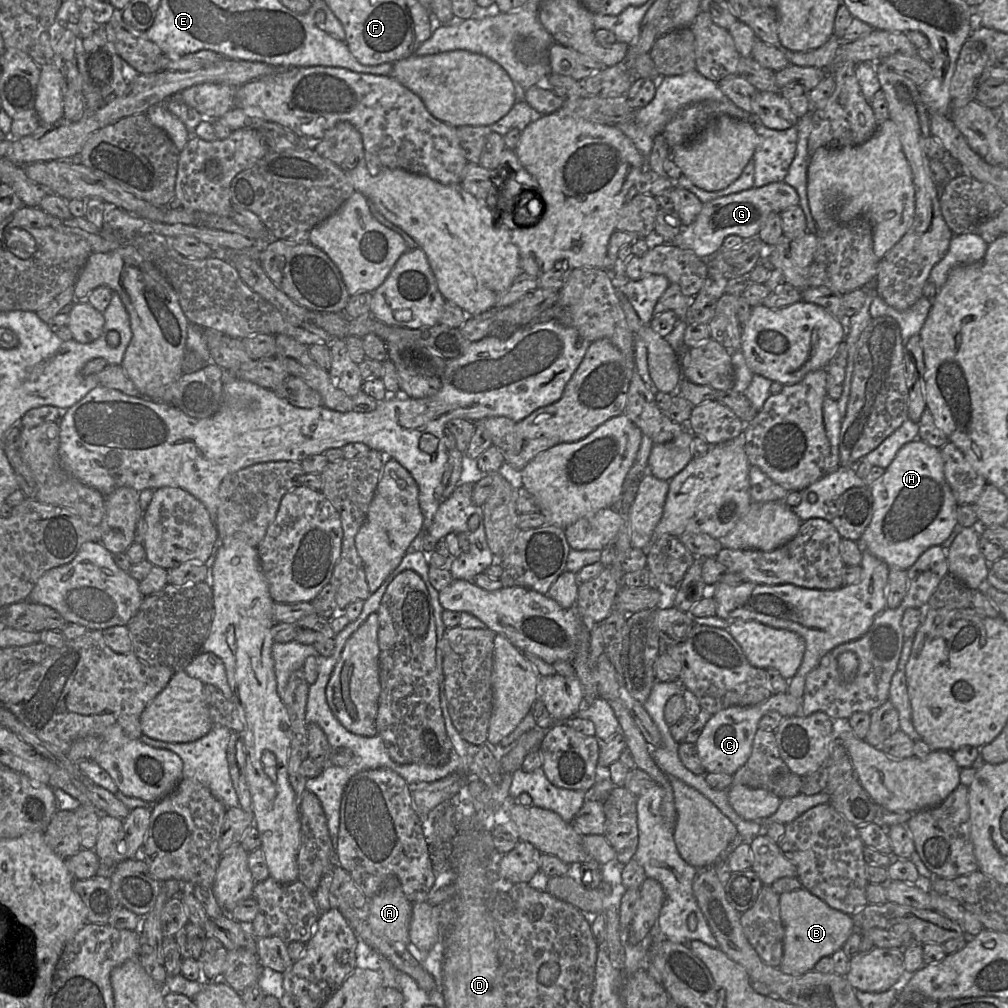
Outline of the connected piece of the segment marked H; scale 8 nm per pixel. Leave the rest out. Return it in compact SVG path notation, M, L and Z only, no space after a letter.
M915 439L900 448L883 475L870 487L873 516L857 541L889 568L908 570L929 548L941 546L959 526L958 504L945 478L940 448Z

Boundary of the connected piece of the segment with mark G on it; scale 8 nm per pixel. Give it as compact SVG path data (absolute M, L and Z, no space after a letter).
M784 181L772 182L761 187L752 187L751 189L743 190L738 193L719 197L704 203L695 221L685 226L670 243L664 244L672 244L682 249L691 250L700 258L712 257L711 255L721 250L723 241L727 236L738 235L743 239L758 236L763 223L770 213L781 213L791 206L799 205L799 202L799 195L795 188Z

